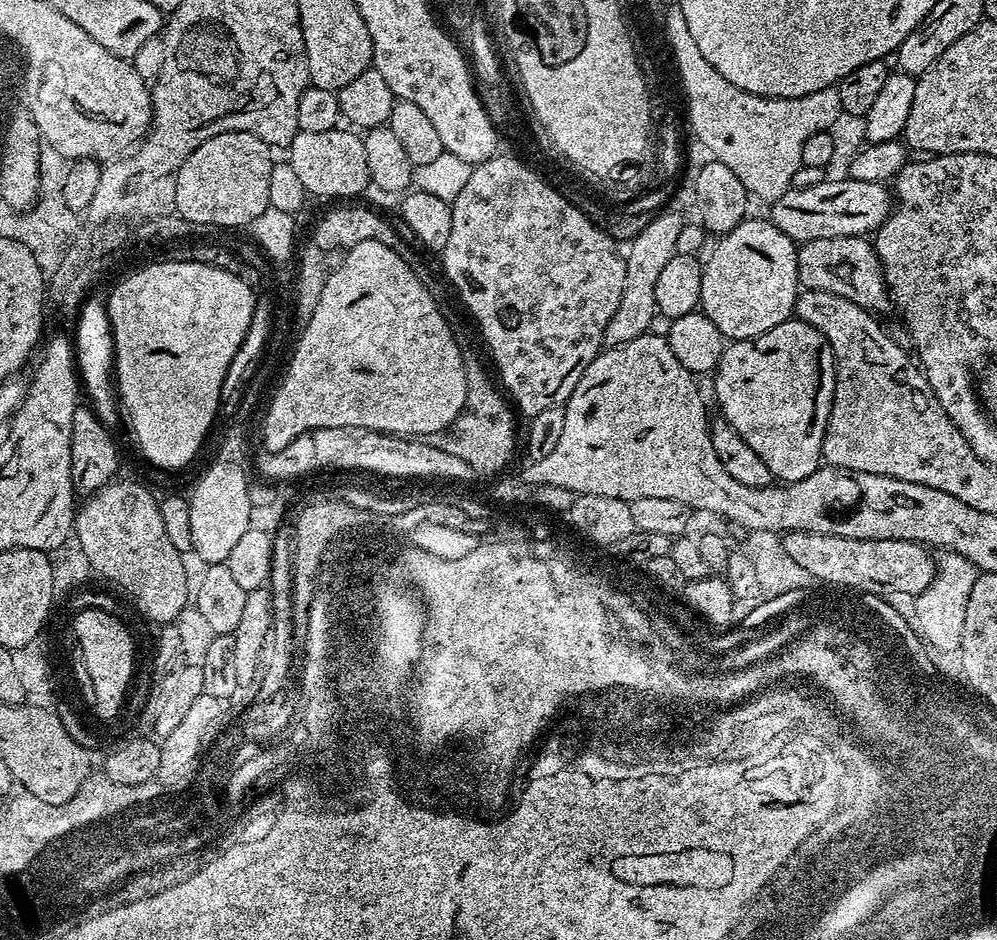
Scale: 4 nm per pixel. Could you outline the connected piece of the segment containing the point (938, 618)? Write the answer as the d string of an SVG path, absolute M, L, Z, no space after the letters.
M944 552L935 561L935 576L929 588L915 597L912 616L915 631L930 649L958 647L962 642L962 618L966 618L966 602L974 579L972 563L957 552Z

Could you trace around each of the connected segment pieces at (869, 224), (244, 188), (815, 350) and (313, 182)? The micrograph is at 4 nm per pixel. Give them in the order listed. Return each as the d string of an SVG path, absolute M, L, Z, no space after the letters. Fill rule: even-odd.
M826 178L814 186L789 188L786 194L782 194L782 198L771 201L772 224L782 230L782 234L797 242L843 236L867 237L875 233L880 223L888 217L894 203L889 189L884 184L843 179Z
M227 132L206 138L174 173L175 215L189 220L192 225L206 223L214 230L250 226L262 210L269 208L272 155L270 145L249 132Z
M789 318L783 320L778 326L774 326L774 330L766 330L749 340L731 341L725 347L720 361L716 364L714 369L715 376L716 381L713 382L712 388L716 391L716 404L720 407L721 414L724 415L721 416L723 423L727 424L746 446L750 446L751 450L754 450L754 454L769 468L772 477L777 481L793 484L810 474L814 474L817 468L821 467L822 457L820 451L822 450L824 431L828 425L828 415L830 414L830 406L832 405L834 382L836 381L836 367L832 365L832 351L828 349L828 343L824 341L822 334L818 334L818 330L814 330L814 326L810 326L806 322L795 318Z
M347 127L325 130L319 134L306 134L300 131L294 142L288 145L286 155L288 155L287 163L294 166L309 197L356 196L364 187L369 187L366 153L362 139Z

